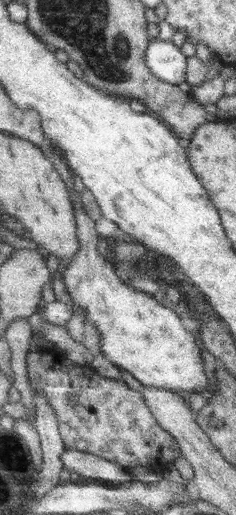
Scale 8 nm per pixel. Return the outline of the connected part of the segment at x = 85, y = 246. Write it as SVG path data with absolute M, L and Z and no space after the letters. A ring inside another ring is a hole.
M51 142L47 143L46 147L42 153L47 157L47 161L53 163L56 175L67 189L75 217L75 238L79 242L79 249L75 251L75 255L71 255L69 263L61 273L61 280L72 301L84 310L85 319L93 321L98 333L99 352L115 367L129 372L143 387L205 394L209 381L203 372L201 350L195 345L195 337L183 328L181 319L172 308L158 304L148 294L121 282L113 273L111 265L97 251L94 221L83 210L81 196L73 190L73 174L57 148Z

